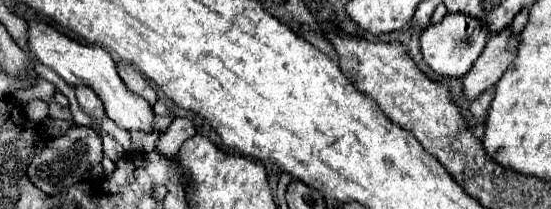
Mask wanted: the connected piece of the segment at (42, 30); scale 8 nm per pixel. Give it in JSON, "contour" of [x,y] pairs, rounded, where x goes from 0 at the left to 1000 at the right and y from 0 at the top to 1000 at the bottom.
{"contour":[[[76,100],[51,110],[51,225],[69,273],[73,301],[80,301],[94,340],[102,340],[123,407],[131,407],[131,416],[156,407],[156,416],[171,426],[192,512],[192,550],[211,598],[225,608],[229,627],[236,627],[236,617],[265,627],[265,636],[276,627],[276,598],[279,598],[276,589],[276,560],[279,560],[276,512],[258,464],[250,464],[229,426],[218,359],[211,349],[211,301],[203,292],[203,273],[192,234],[149,215],[149,206],[120,177],[116,158],[102,148],[94,120],[76,110]]]}

